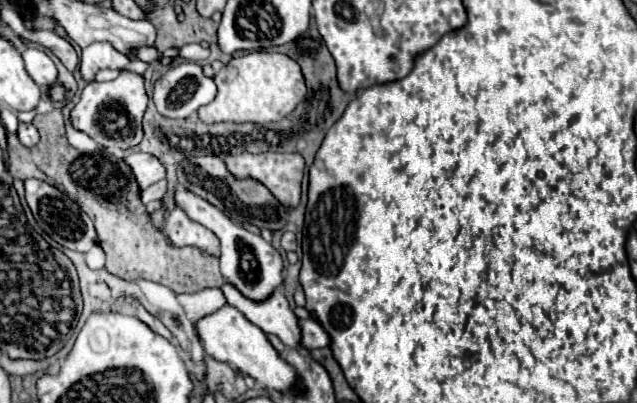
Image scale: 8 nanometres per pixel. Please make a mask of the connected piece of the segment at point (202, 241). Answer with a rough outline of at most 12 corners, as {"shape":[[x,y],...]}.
{"shape":[[169,211],[163,233],[175,247],[191,245],[219,257],[213,231]]}

